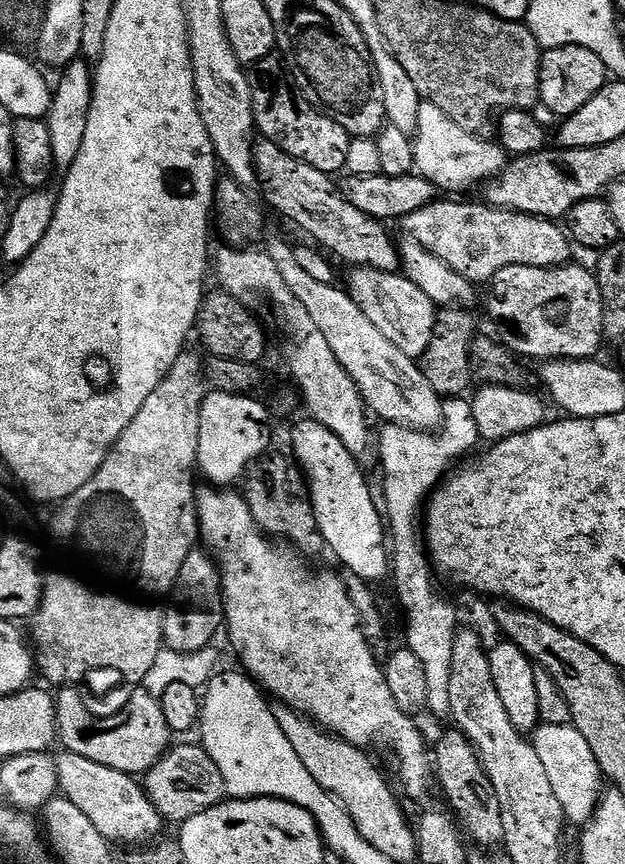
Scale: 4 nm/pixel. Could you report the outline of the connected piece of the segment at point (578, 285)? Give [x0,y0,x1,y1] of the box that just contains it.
[488,262,604,361]

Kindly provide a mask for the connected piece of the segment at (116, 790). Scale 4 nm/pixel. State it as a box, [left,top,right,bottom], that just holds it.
[56,750,166,846]

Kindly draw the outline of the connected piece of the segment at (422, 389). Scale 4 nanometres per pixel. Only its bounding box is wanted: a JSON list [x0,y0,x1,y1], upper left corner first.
[266,236,444,430]

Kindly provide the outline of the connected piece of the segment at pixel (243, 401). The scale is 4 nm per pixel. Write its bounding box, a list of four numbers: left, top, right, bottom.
[197,390,272,488]

